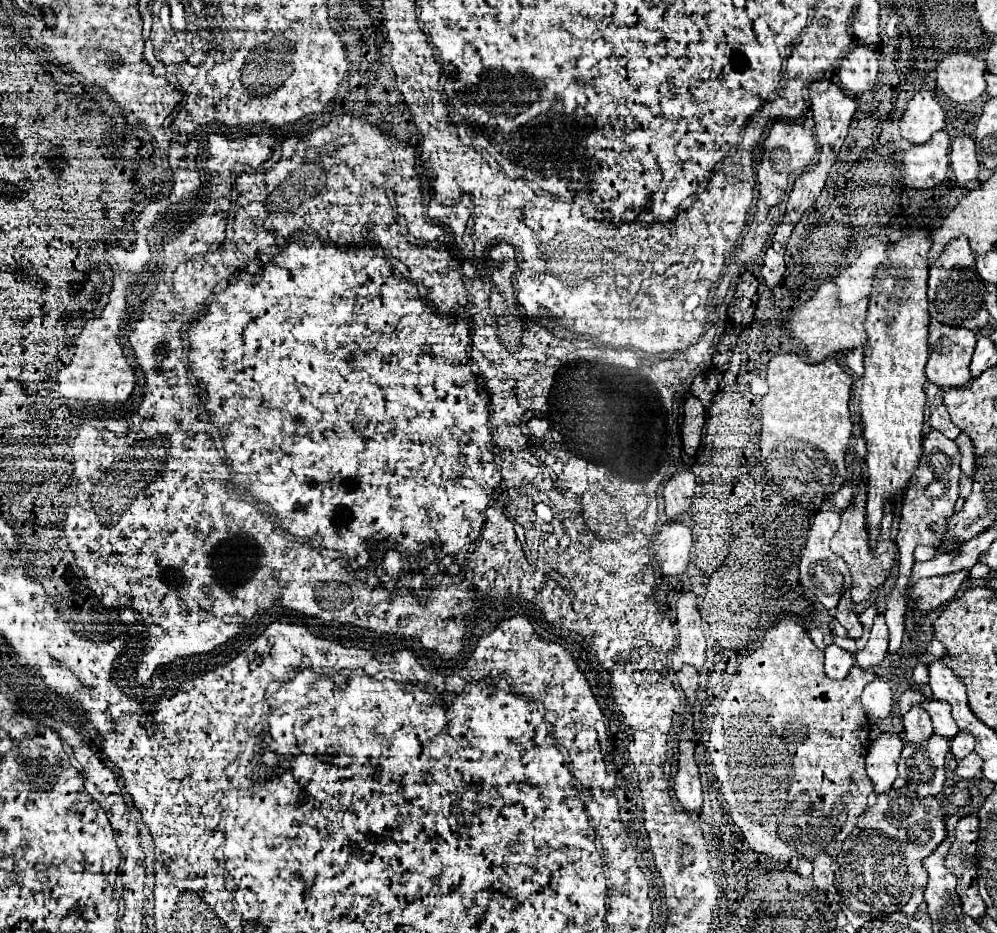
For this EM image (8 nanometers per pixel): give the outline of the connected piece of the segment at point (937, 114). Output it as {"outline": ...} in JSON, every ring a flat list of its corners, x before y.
{"outline":[[917,92,903,112,899,128,911,144,925,144,933,132,945,128,945,110,931,92]]}

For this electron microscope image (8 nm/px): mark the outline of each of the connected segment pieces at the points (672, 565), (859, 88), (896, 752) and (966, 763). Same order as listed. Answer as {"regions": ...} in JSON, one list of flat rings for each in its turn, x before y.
{"regions":[[[681,520,665,522,657,536,653,536,655,558,665,576,681,576,685,568,689,568,693,532,687,532,689,526]],[[857,44,853,50,849,50,839,66,839,80,841,88,851,96,859,96,877,80,877,50,873,46,861,46]],[[883,732,881,736,877,736,867,752,867,776,873,780,875,784,875,792,883,794,887,792,893,782,897,780,897,764,899,764,899,756,903,750,905,742,891,732]],[[973,752,973,754,969,754,967,758,959,760,959,762,957,762,957,768,955,768,953,772,955,772,955,776,959,776,959,778,973,778,973,776,977,776,977,774,981,772,981,758]]]}

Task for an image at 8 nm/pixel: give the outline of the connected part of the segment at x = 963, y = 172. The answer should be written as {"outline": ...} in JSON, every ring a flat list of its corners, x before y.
{"outline":[[957,134,951,142,951,166,955,170,957,182,963,186,975,184,979,164,977,164,977,154,975,154,975,142,971,134]]}

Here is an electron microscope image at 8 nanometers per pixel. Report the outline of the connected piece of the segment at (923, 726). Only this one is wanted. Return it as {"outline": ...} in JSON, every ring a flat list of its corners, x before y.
{"outline":[[911,708,903,716,903,726,905,726,905,742,913,744,927,744,927,740,933,734,933,726,929,720,929,714,923,708]]}

